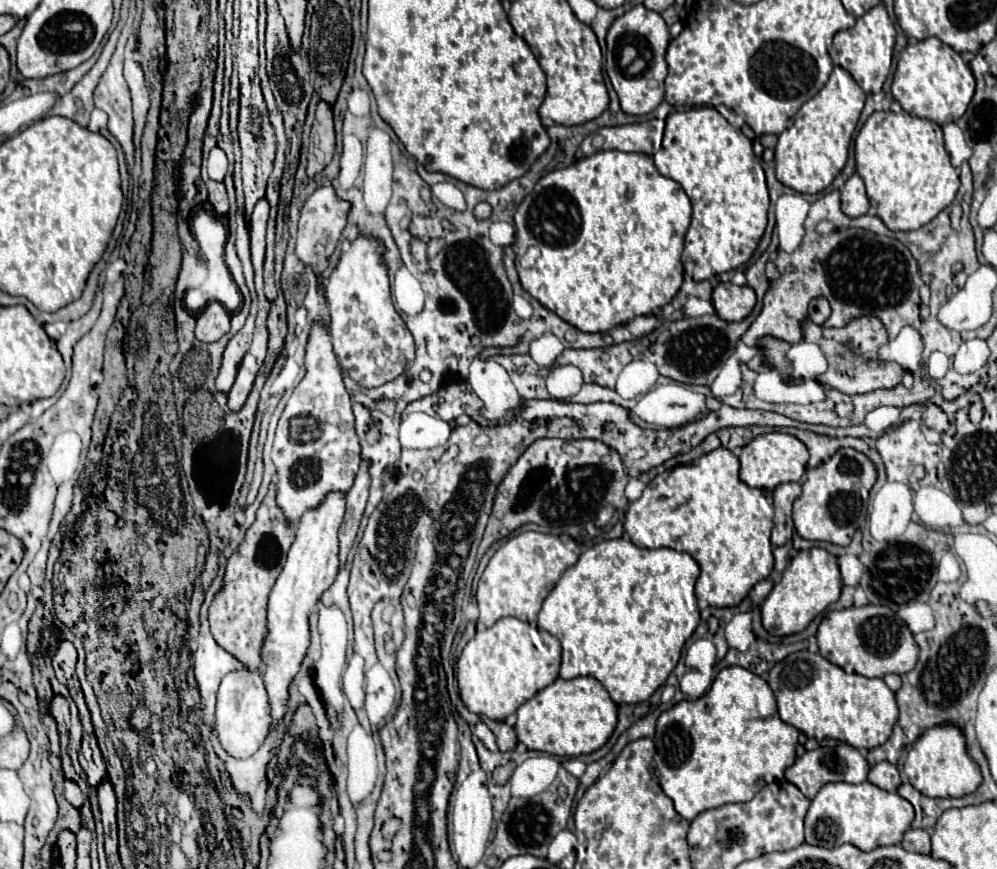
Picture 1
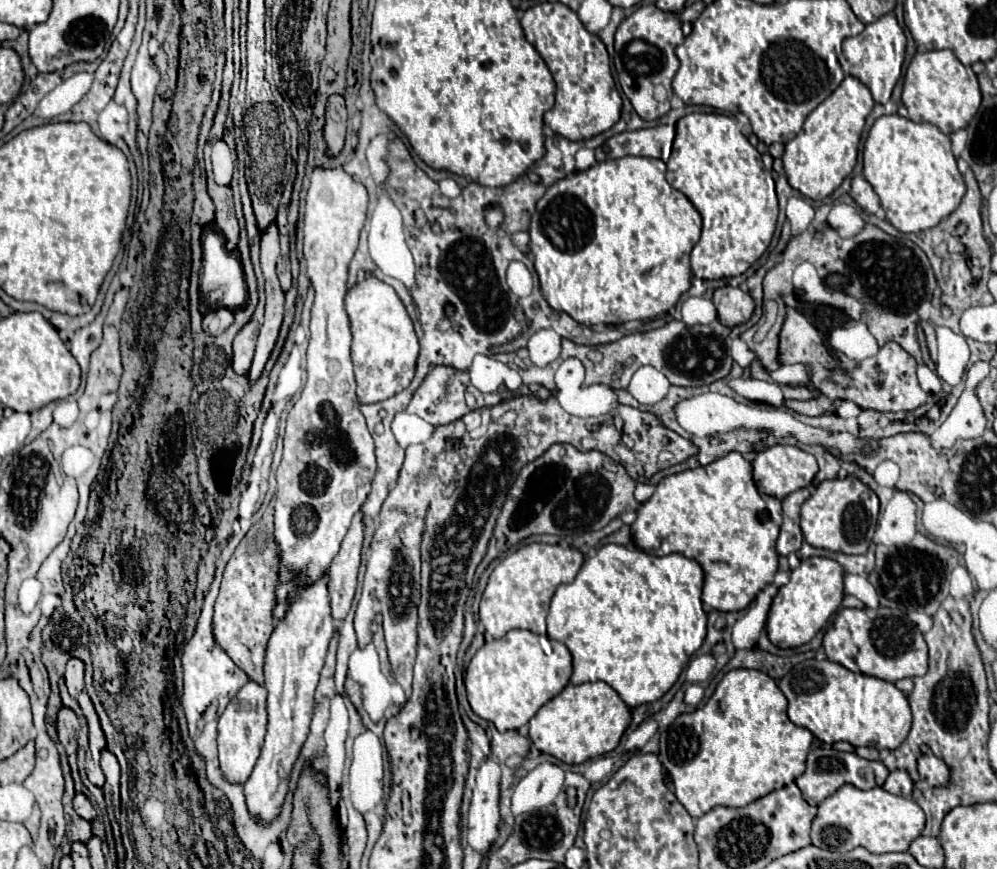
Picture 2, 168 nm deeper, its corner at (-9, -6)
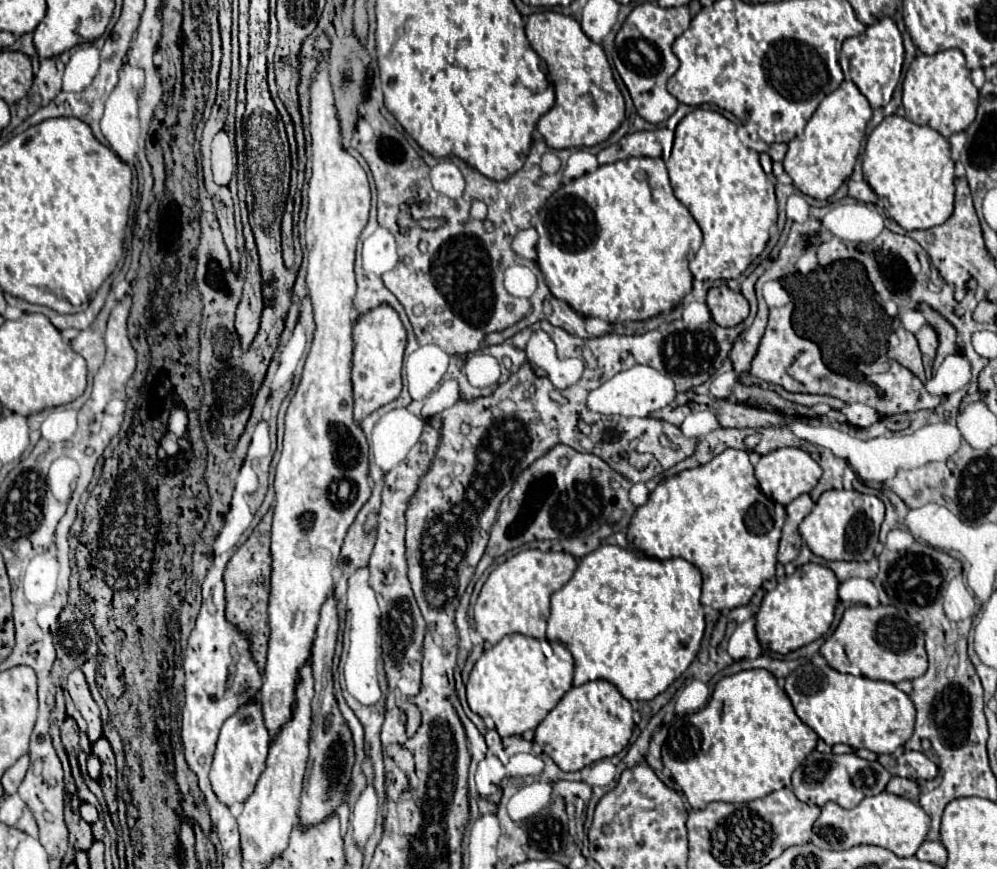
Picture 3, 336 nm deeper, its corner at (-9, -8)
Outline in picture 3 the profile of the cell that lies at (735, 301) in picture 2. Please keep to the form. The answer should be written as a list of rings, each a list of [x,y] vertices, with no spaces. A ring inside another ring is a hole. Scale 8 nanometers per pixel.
[[[727,286],[711,288],[707,294],[707,306],[713,320],[719,326],[737,326],[749,316],[749,302],[741,292],[733,292]]]

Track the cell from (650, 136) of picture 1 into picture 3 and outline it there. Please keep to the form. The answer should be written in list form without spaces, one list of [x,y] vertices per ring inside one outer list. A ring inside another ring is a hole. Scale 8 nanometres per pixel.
[[[667,128],[643,130],[623,136],[619,142],[603,148],[597,154],[599,164],[611,164],[631,156],[649,156],[667,160],[671,155],[675,133]]]

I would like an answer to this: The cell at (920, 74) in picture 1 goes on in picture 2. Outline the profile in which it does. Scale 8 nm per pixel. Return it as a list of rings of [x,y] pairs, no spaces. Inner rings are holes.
[[[951,50],[917,52],[905,74],[903,104],[913,122],[929,122],[935,124],[943,134],[953,134],[965,128],[979,110],[981,90],[973,70],[963,66]]]

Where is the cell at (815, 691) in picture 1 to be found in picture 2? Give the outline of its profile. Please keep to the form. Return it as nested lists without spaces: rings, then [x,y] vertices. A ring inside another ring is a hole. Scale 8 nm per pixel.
[[[805,660],[797,666],[793,666],[781,680],[779,680],[781,692],[789,700],[789,718],[793,724],[803,726],[813,732],[815,738],[819,738],[825,744],[833,744],[839,740],[851,742],[853,746],[871,746],[877,750],[895,750],[909,734],[911,730],[911,710],[907,696],[895,688],[895,684],[885,682],[875,676],[855,674],[847,670],[841,664],[829,662],[829,660]]]

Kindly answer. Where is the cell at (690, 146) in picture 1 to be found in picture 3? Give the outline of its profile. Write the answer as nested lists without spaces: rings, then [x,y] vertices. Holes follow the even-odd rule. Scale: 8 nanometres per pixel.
[[[697,108],[689,112],[677,126],[673,148],[667,170],[671,178],[673,192],[679,202],[683,202],[703,232],[703,244],[691,260],[691,274],[697,280],[729,280],[739,278],[747,266],[765,250],[769,242],[769,228],[777,222],[777,202],[775,184],[763,172],[759,164],[759,154],[749,146],[751,138],[741,124],[735,124],[715,110]]]

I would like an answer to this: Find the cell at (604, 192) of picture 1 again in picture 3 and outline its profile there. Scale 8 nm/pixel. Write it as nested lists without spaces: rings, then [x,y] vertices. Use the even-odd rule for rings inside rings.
[[[627,158],[627,160],[619,160],[613,164],[605,164],[599,166],[595,172],[589,172],[581,178],[575,178],[567,184],[563,184],[555,194],[551,194],[551,198],[547,200],[547,204],[541,208],[539,212],[539,222],[535,224],[535,230],[539,234],[539,242],[537,242],[537,264],[545,276],[545,284],[549,286],[551,294],[557,300],[567,302],[577,314],[581,316],[595,316],[595,318],[603,318],[609,324],[621,324],[625,320],[647,320],[653,318],[665,310],[675,308],[685,294],[691,292],[691,272],[689,272],[689,260],[695,256],[695,252],[699,250],[703,238],[701,238],[701,228],[695,222],[695,218],[691,216],[691,212],[675,198],[673,188],[669,184],[669,176],[667,176],[667,168],[665,162],[661,158]]]

